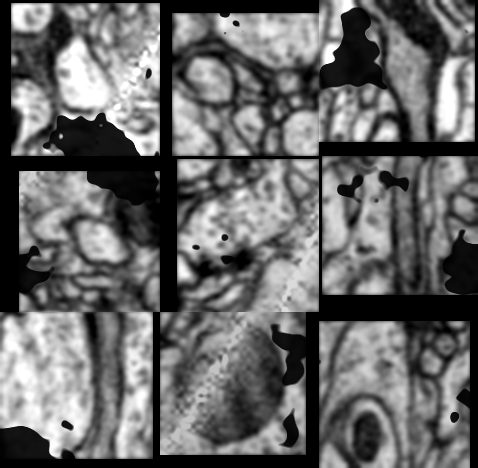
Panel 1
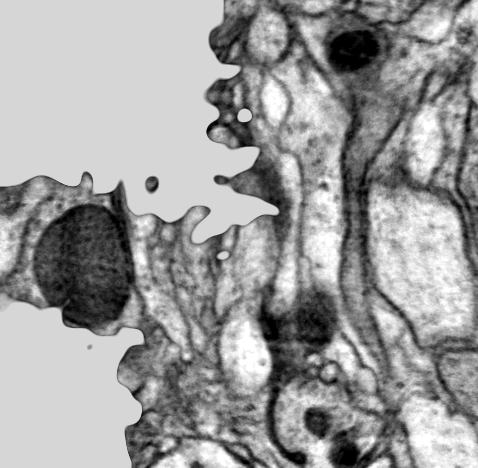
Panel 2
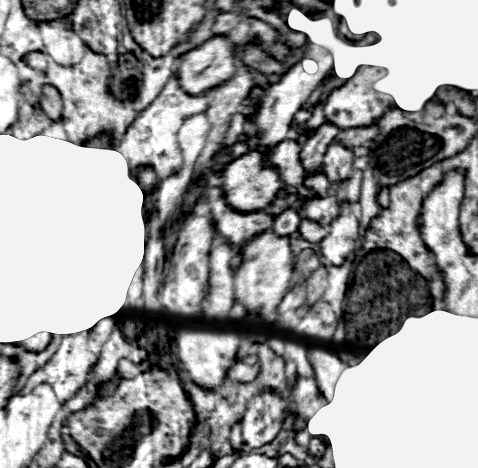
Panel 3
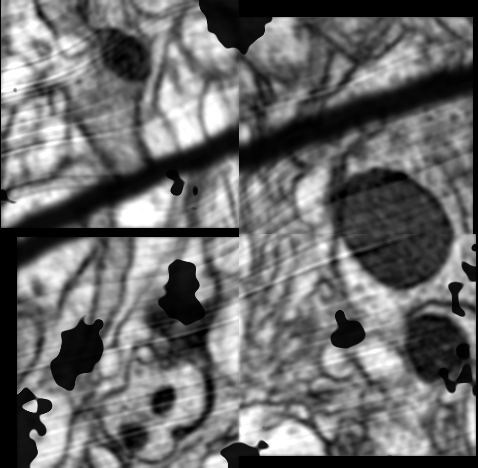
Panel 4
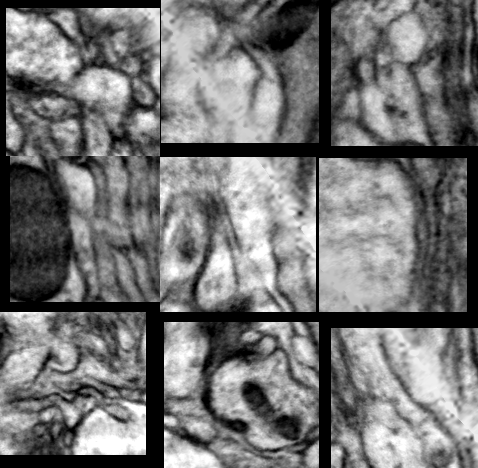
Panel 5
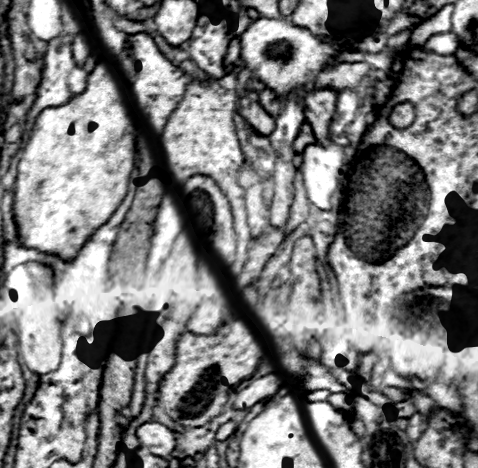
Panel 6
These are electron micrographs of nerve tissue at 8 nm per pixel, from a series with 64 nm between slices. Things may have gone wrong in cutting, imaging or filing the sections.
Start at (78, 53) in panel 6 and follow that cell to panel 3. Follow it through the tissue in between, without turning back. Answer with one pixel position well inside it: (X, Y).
(51, 100)

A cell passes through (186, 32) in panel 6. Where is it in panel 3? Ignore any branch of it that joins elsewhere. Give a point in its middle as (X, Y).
(206, 68)

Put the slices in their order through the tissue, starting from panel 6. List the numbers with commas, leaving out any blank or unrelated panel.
6, 1, 5, 4, 2, 3

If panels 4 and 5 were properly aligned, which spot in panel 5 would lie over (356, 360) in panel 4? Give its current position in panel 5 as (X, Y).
(49, 357)

